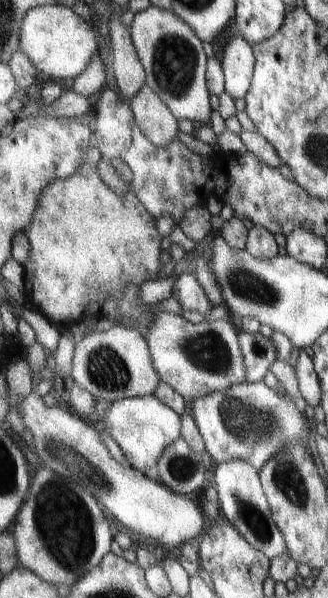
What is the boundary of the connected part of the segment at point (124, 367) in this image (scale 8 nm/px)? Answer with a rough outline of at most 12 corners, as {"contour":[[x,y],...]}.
{"contour":[[128,326],[85,334],[72,375],[111,404],[163,381],[145,336]]}

